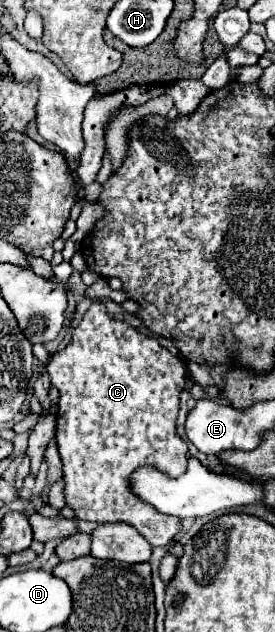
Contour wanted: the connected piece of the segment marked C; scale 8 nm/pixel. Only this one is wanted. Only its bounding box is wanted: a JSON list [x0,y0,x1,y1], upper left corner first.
[47,301,187,545]

